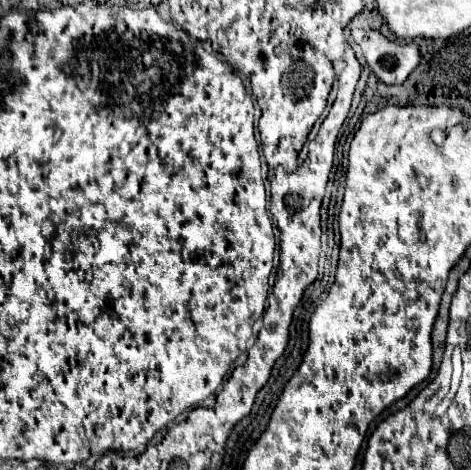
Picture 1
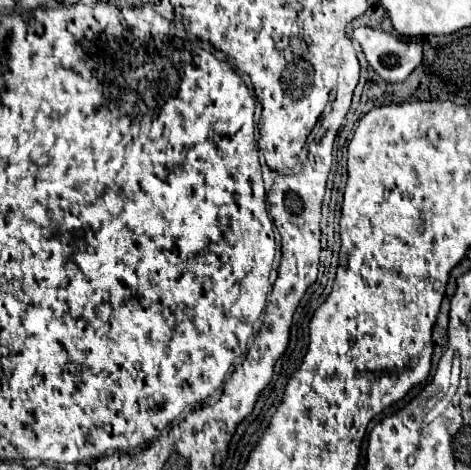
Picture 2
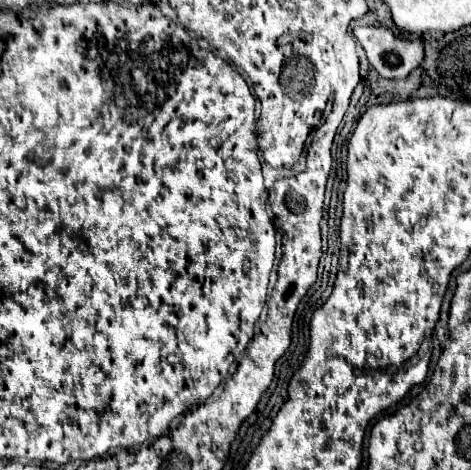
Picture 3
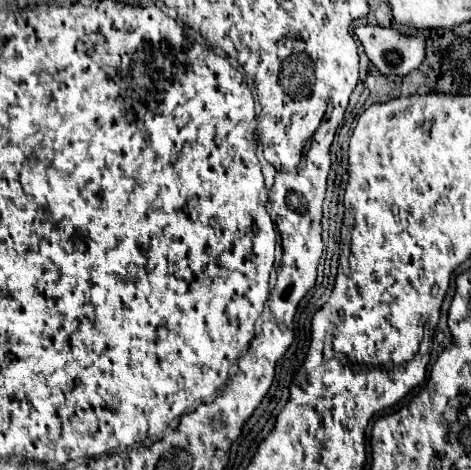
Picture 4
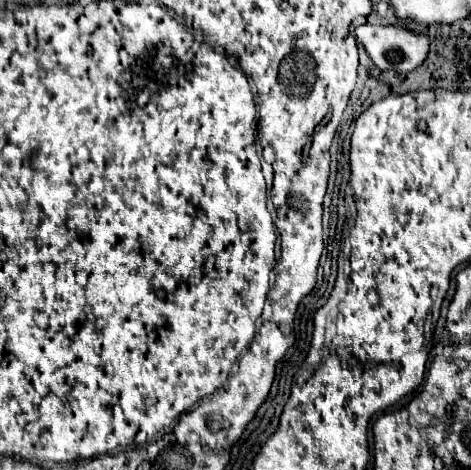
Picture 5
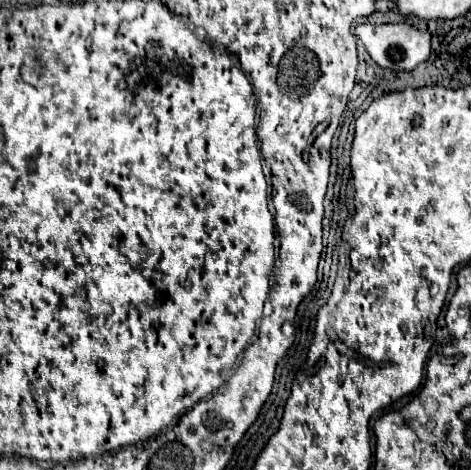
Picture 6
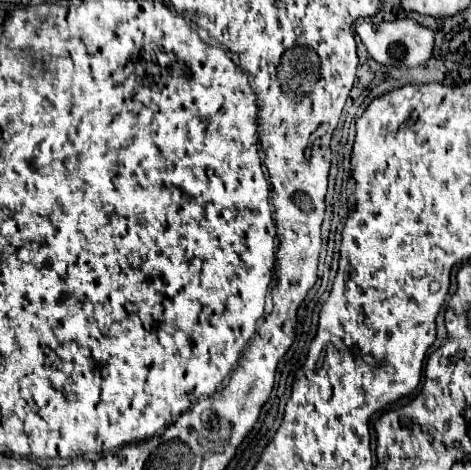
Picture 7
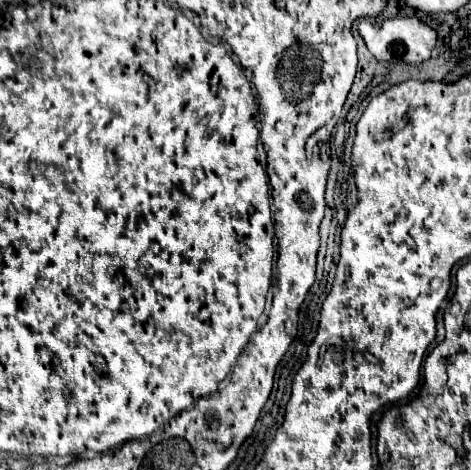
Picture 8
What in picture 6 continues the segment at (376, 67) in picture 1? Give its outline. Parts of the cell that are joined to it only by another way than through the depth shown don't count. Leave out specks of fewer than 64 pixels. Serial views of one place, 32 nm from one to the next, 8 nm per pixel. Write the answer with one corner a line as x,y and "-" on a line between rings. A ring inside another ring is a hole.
398,22
398,24
358,24
356,26
356,36
362,40
366,46
368,54
372,60
390,70
412,70
418,64
426,62
430,52
432,52
432,34
428,30
418,30
408,22

